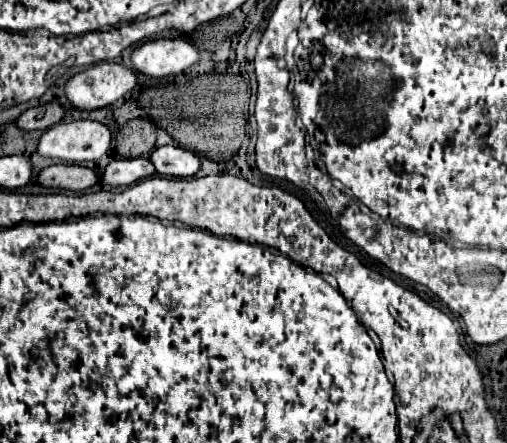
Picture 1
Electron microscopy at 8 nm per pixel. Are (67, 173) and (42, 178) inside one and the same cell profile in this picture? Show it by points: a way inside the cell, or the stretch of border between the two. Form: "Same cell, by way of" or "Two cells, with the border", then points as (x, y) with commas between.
Same cell, by way of (59, 171)

